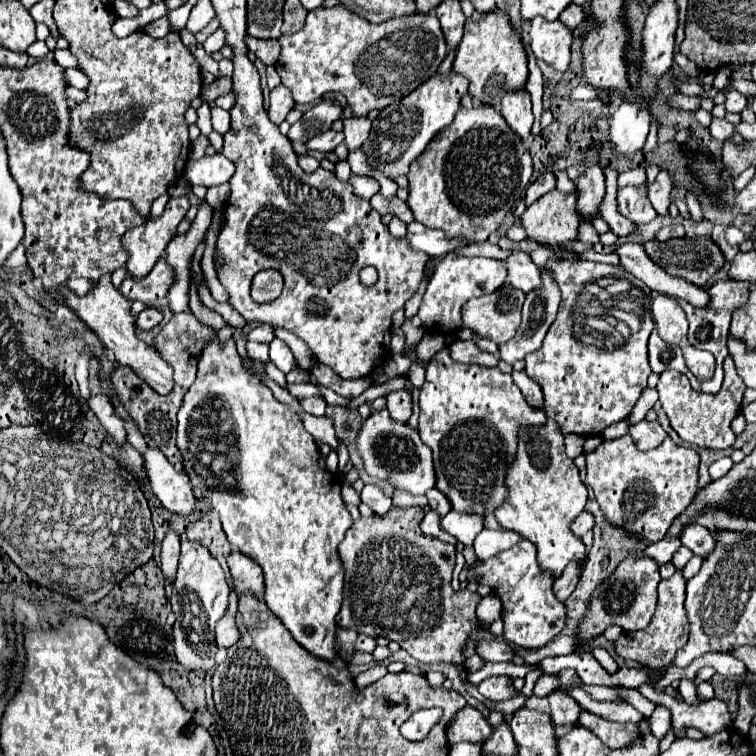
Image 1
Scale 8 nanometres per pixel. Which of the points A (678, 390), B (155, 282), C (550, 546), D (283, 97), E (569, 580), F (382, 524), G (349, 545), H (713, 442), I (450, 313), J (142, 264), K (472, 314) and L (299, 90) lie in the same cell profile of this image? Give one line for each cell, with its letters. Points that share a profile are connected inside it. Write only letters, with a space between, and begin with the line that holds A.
A H
B
C
D
E
F G
I
J
K
L

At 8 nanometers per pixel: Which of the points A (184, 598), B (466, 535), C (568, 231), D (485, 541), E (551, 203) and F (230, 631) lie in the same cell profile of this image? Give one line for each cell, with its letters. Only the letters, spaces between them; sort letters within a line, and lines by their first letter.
A
B
C E
D
F

